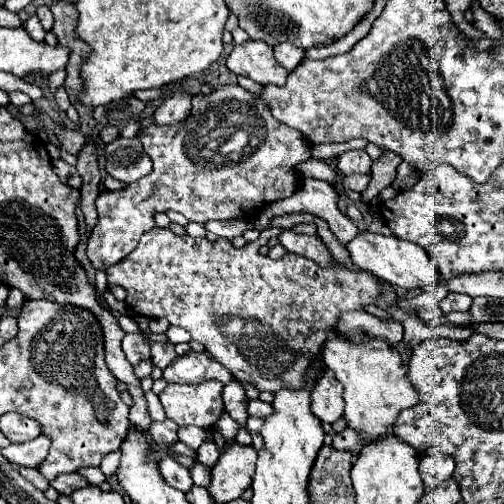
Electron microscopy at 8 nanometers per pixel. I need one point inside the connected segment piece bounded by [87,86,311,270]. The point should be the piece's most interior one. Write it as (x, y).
(230, 156)

